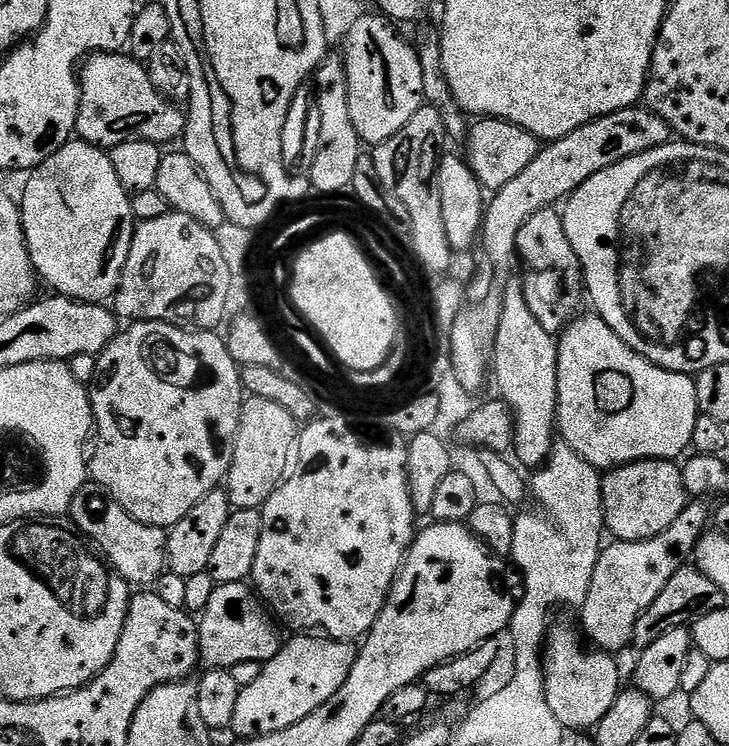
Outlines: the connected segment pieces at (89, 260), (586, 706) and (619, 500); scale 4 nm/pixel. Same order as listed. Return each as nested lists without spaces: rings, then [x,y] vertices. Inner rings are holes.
[[[76,138],[61,146],[46,162],[31,169],[24,197],[19,197],[20,217],[24,223],[24,240],[28,243],[28,253],[32,267],[41,281],[49,284],[57,296],[68,296],[83,304],[99,304],[115,297],[120,287],[122,270],[130,254],[132,235],[138,223],[132,213],[132,196],[118,182],[114,162],[105,149],[96,148],[85,140]]]
[[[553,627],[544,641],[542,663],[546,702],[561,728],[592,730],[602,722],[602,718],[606,718],[606,710],[610,710],[620,697],[620,668],[616,665],[615,655],[591,647],[583,648],[581,637],[577,636],[568,628]]]
[[[639,460],[633,464],[624,464],[621,468],[611,469],[601,479],[602,506],[604,507],[604,527],[607,535],[612,535],[613,541],[617,540],[649,540],[666,530],[682,510],[688,507],[690,497],[684,488],[681,465],[670,460]]]

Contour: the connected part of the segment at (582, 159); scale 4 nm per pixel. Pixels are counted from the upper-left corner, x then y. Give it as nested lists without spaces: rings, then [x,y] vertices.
[[[637,106],[623,108],[614,114],[606,114],[602,118],[586,122],[586,126],[578,126],[578,130],[545,143],[534,162],[530,162],[530,166],[526,166],[526,170],[522,170],[518,178],[506,182],[506,186],[502,186],[487,201],[484,222],[478,233],[478,244],[484,247],[489,262],[498,271],[506,271],[508,256],[516,256],[516,239],[522,226],[526,226],[526,222],[537,210],[567,201],[587,180],[594,178],[594,174],[626,158],[667,144],[673,136],[670,125],[658,118],[658,114],[654,114],[649,108]]]

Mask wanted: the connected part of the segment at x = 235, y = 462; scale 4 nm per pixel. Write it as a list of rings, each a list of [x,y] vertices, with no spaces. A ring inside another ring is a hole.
[[[248,396],[240,405],[238,434],[232,451],[230,470],[226,477],[228,501],[233,509],[263,509],[264,504],[278,490],[276,479],[284,471],[288,444],[292,444],[298,435],[298,421],[283,408],[267,398]]]

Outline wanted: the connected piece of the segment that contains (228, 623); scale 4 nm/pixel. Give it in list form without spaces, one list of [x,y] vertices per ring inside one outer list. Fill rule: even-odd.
[[[247,583],[225,584],[217,590],[204,607],[198,620],[198,627],[200,659],[208,668],[230,670],[238,662],[269,660],[274,658],[274,654],[278,654],[282,643],[282,637],[276,633],[277,625],[273,617]]]

